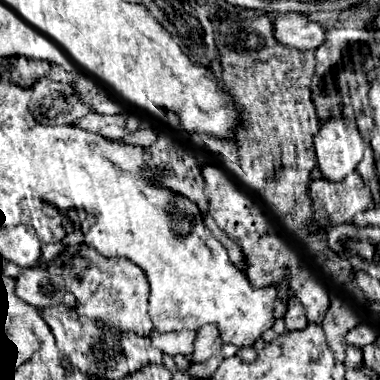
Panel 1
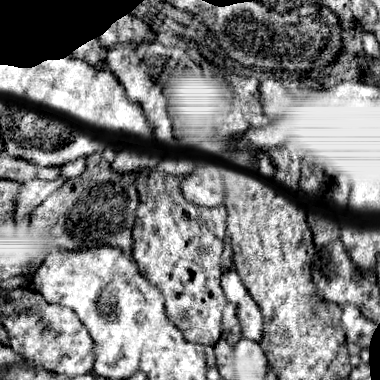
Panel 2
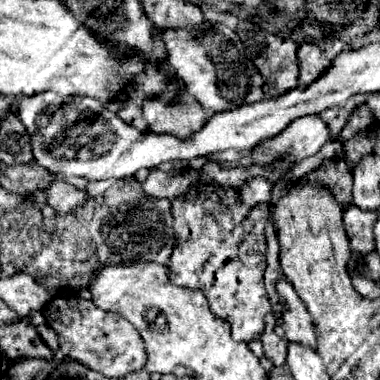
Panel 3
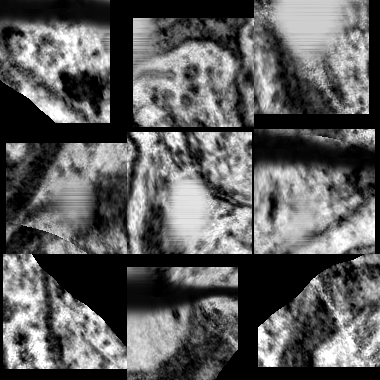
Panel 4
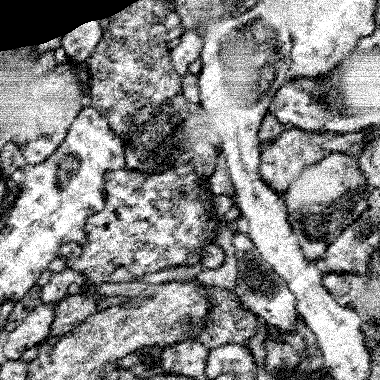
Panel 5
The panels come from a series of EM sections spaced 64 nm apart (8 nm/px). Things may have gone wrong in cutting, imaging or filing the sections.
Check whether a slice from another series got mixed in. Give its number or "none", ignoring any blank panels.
4

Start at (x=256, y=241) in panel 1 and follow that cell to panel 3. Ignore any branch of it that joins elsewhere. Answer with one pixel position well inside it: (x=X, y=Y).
(x=220, y=248)

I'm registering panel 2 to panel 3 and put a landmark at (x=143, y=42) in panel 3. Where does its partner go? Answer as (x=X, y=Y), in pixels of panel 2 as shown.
(x=102, y=70)

